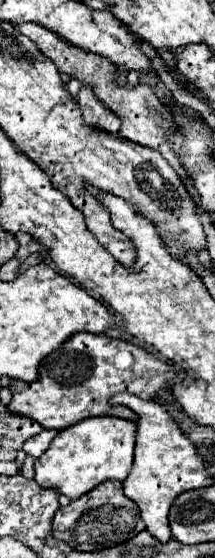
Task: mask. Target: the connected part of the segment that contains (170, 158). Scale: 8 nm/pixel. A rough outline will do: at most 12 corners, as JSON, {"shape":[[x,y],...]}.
{"shape":[[16,24],[60,72],[90,84],[120,134],[158,150],[198,198],[166,144],[172,126],[150,86],[120,86],[116,66],[42,24]]}

